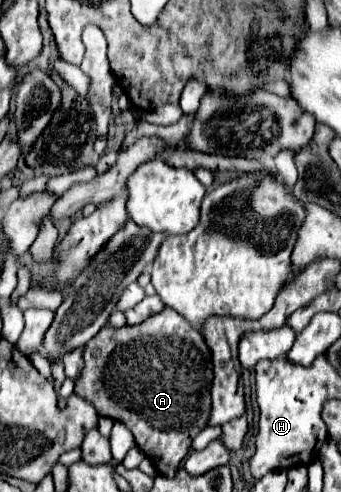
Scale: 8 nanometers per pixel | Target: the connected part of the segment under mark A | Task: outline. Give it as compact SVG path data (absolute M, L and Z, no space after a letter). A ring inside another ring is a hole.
M165 308L161 312L167 314L153 314L137 326L113 328L107 324L97 338L91 338L83 350L85 368L75 382L75 394L91 402L99 416L123 422L133 432L139 450L153 460L157 472L173 476L191 448L191 440L205 428L205 420L209 418L213 364L201 332L177 310ZM157 338L171 340L169 348L159 348ZM175 342L179 342L179 346ZM167 362L173 362L171 366L187 364L187 376L197 372L197 388L187 382L187 376L179 380L177 366L169 368Z

